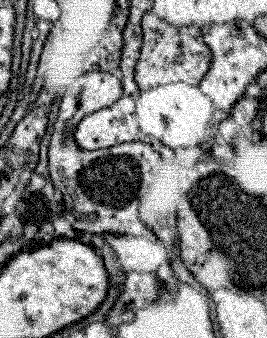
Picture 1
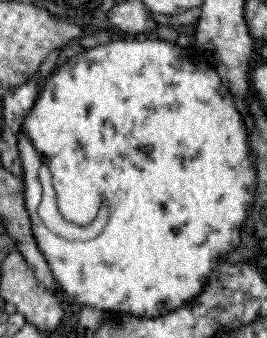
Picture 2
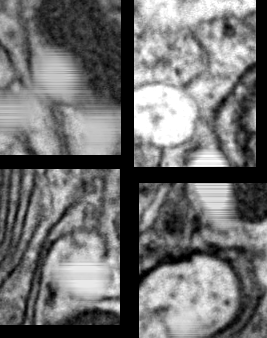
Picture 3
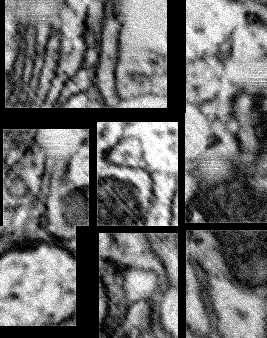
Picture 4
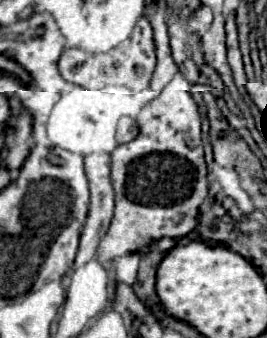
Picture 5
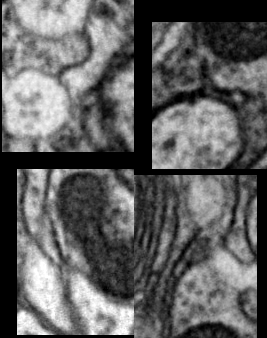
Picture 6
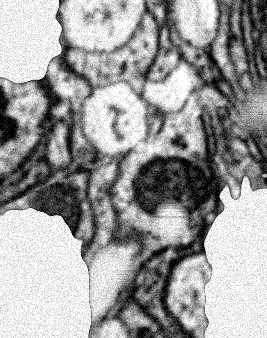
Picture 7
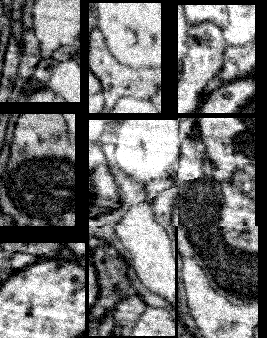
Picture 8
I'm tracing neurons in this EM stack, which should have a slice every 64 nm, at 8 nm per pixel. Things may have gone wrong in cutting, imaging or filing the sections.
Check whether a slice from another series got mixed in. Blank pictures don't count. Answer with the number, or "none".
2

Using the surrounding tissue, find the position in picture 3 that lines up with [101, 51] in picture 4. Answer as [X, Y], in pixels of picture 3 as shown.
[100, 196]

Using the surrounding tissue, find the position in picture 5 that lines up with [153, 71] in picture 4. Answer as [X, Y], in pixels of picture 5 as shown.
[114, 61]

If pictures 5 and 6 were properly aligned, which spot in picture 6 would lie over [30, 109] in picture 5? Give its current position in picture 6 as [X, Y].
[90, 91]

